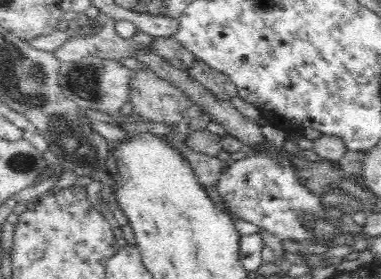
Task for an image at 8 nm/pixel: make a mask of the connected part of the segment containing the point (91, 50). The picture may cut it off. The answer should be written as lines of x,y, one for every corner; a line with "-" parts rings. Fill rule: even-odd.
109,17
99,34
88,37
69,39
61,47
54,49
52,54
61,62
76,62
87,56
107,59
134,57
137,50
152,51
152,47
144,47
131,38
123,39
116,31
115,20

